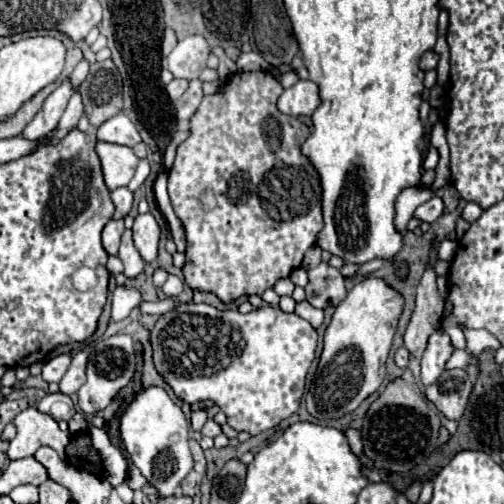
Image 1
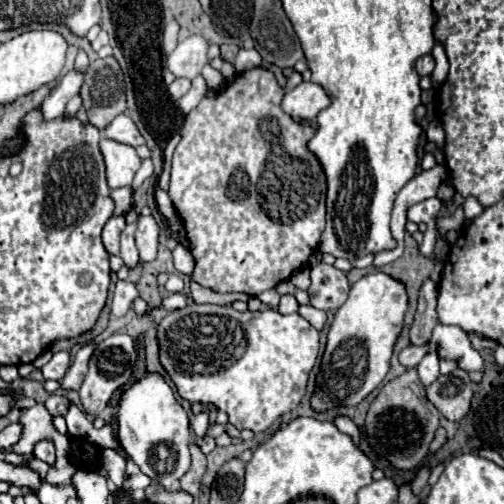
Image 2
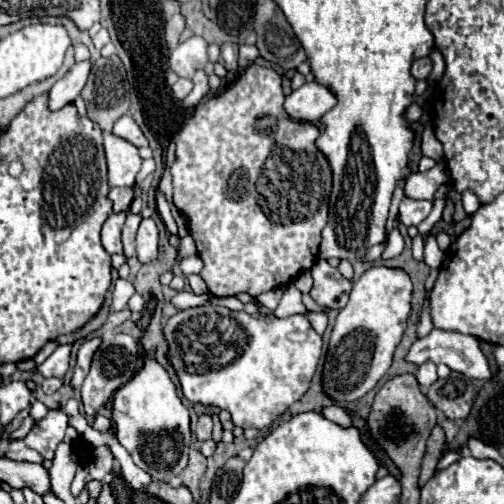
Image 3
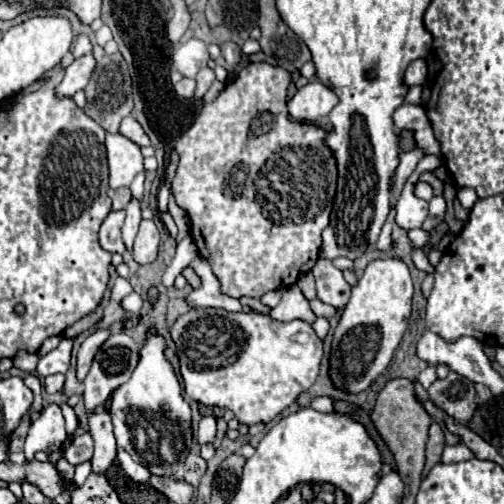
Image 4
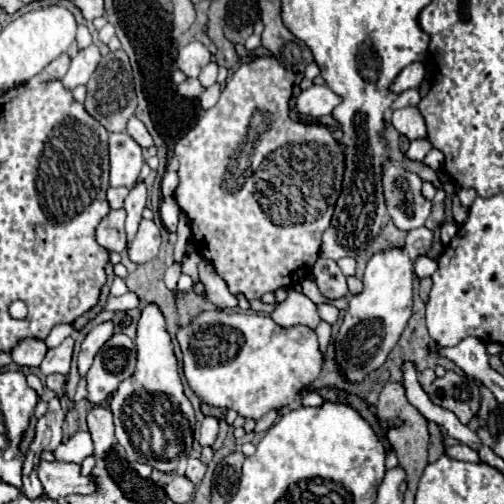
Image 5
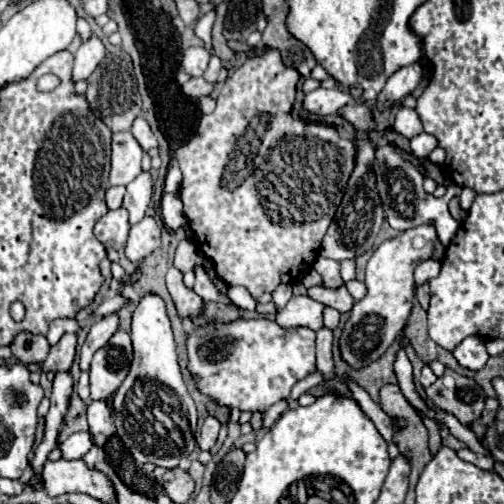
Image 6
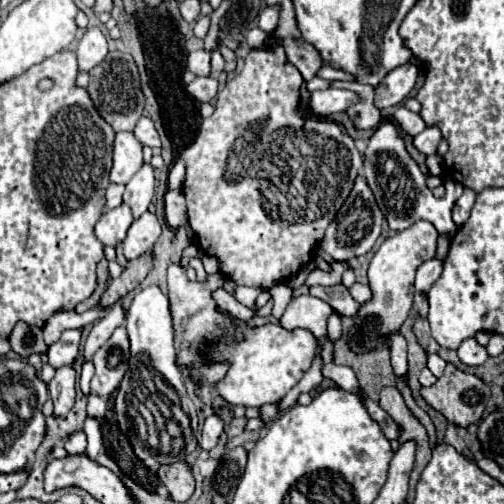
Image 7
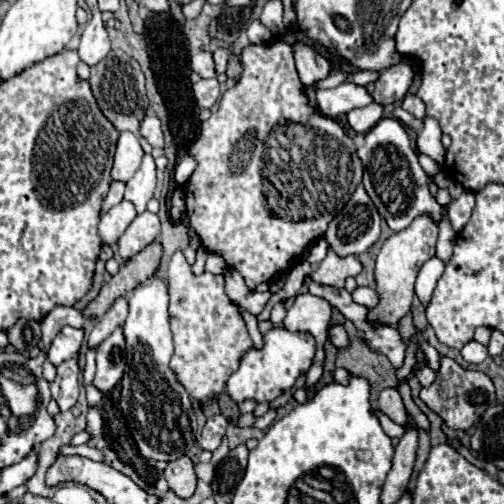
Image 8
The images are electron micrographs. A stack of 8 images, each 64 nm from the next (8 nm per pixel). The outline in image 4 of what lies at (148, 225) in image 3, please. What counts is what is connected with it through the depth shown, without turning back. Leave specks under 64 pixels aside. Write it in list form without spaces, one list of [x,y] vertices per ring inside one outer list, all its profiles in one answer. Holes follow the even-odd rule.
[[[142,220],[140,232],[134,240],[134,250],[132,250],[134,260],[138,264],[154,262],[158,256],[158,242],[160,242],[160,234],[158,234],[156,224],[152,220]]]

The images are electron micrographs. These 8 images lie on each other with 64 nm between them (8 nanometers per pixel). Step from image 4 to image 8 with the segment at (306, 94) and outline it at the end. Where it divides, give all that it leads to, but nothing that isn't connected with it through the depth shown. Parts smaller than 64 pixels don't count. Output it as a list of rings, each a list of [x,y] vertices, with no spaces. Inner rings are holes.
[[[344,82],[332,90],[316,90],[318,112],[324,116],[338,116],[346,114],[352,108],[362,108],[372,102],[372,96],[366,92],[364,86]]]

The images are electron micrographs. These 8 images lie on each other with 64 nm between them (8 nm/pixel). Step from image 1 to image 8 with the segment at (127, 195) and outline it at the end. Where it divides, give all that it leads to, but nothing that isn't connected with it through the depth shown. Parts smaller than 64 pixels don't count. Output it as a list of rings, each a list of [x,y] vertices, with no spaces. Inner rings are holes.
[[[112,182],[110,184],[110,190],[106,194],[106,200],[104,200],[104,210],[116,206],[118,202],[122,202],[122,196],[124,196],[124,184],[122,182]]]

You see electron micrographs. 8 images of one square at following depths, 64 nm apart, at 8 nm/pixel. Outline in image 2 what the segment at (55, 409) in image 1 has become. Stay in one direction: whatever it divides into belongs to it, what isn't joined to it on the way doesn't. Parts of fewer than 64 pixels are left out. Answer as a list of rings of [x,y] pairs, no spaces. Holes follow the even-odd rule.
[[[50,394],[48,400],[44,402],[44,406],[52,416],[66,416],[70,400],[66,396],[60,396],[60,394]]]

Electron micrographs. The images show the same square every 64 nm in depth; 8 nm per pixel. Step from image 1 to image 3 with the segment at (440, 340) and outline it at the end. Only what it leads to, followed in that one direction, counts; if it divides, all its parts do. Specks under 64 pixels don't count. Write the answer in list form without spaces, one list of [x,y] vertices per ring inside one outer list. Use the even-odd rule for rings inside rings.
[[[434,362],[420,364],[418,370],[416,370],[416,378],[420,382],[420,388],[426,390],[430,384],[434,384],[438,380],[438,376],[436,376],[436,364]]]

